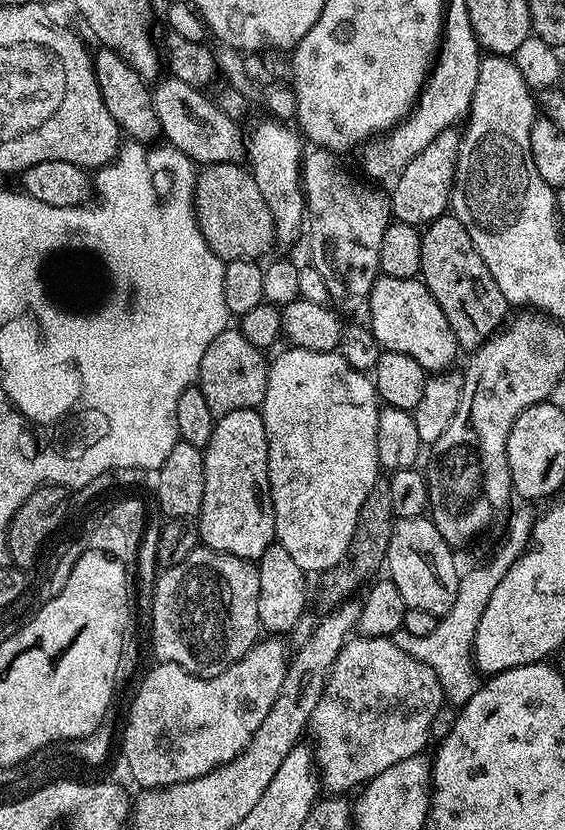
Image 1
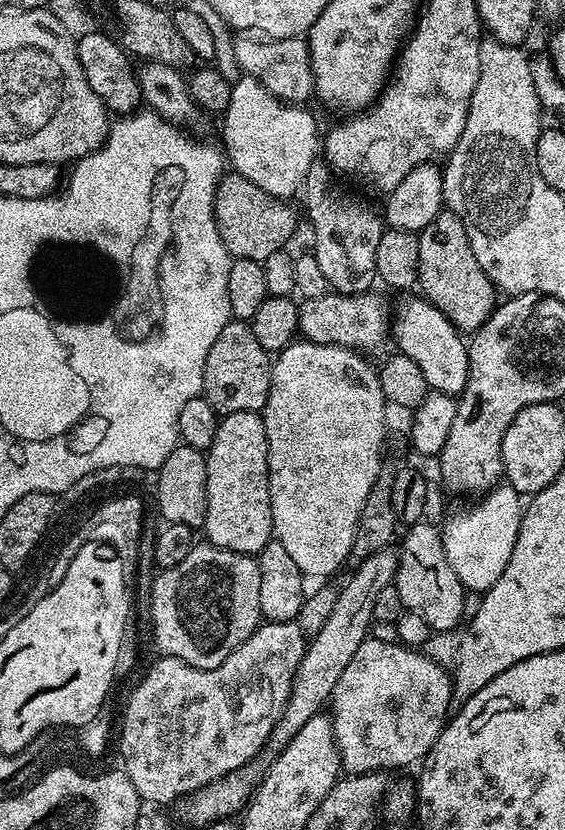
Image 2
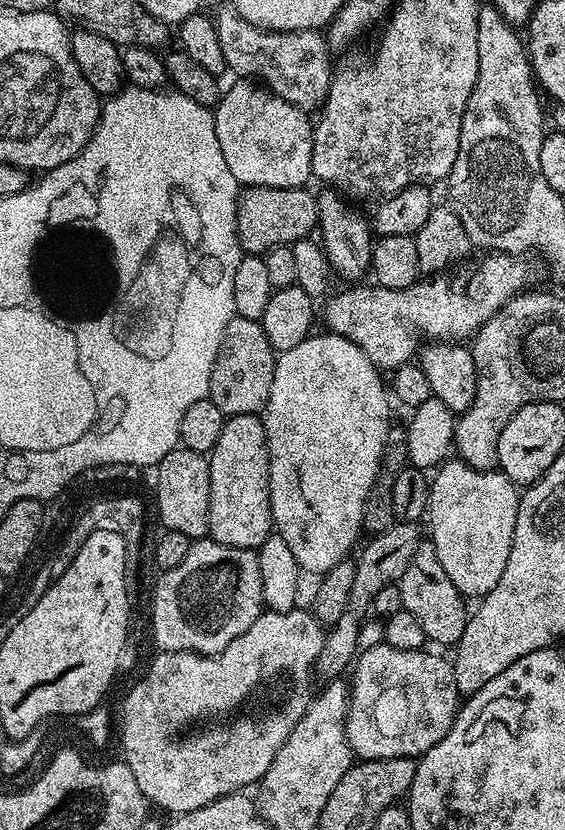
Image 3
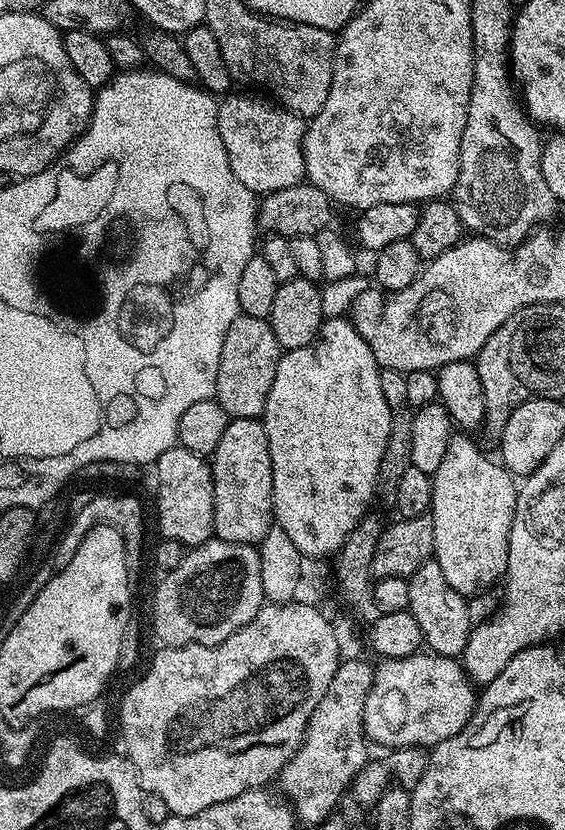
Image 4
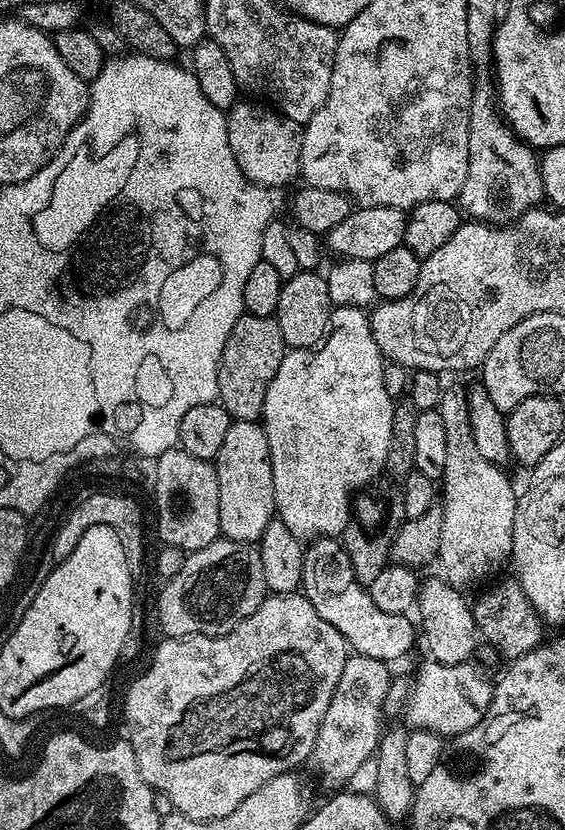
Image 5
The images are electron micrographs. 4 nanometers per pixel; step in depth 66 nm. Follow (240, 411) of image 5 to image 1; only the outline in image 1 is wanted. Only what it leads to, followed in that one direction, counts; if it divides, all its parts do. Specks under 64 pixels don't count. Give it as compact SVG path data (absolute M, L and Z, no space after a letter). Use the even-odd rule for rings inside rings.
M236 326L224 328L222 334L218 334L214 342L210 342L210 346L206 346L206 354L202 354L198 387L213 416L225 416L230 414L230 410L259 409L260 403L266 398L268 381L269 361L264 360L264 356L261 349L246 342Z

